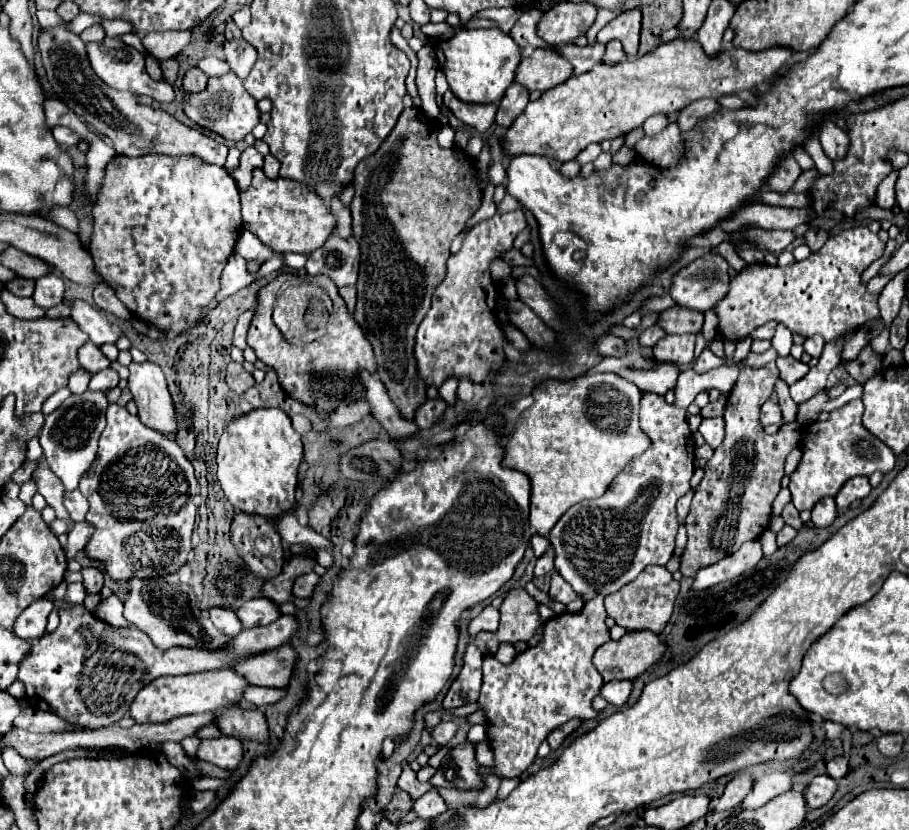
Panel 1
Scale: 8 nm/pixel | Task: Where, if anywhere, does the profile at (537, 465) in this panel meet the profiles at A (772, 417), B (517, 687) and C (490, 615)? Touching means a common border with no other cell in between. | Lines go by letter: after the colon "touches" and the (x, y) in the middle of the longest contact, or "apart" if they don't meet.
A: apart
B: apart
C: apart

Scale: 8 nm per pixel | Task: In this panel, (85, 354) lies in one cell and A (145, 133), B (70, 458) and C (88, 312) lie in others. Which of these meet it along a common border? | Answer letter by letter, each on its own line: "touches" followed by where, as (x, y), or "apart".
A: apart
B: apart
C: touches (93, 342)

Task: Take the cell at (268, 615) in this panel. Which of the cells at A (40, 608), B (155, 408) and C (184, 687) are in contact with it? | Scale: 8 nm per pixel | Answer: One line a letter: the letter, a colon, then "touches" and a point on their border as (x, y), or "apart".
A: apart
B: apart
C: apart

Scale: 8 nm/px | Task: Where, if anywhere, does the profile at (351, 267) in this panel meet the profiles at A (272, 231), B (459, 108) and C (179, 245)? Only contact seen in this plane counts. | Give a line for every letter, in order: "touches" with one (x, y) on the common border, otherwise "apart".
A: touches (321, 245)
B: apart
C: apart

